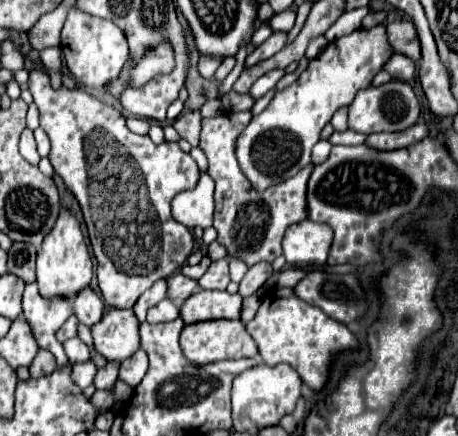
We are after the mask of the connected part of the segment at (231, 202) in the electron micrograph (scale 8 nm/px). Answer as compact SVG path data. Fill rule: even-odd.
M223 113L217 119L203 119L199 149L205 153L209 169L207 173L215 179L215 215L213 227L219 237L217 243L225 247L227 259L241 259L247 267L257 263L273 263L281 255L281 239L289 225L305 219L305 189L307 177L313 165L299 171L295 177L283 181L281 185L271 185L263 193L255 191L239 169L235 157L235 137L251 121L251 113ZM267 201L267 203L265 203Z

